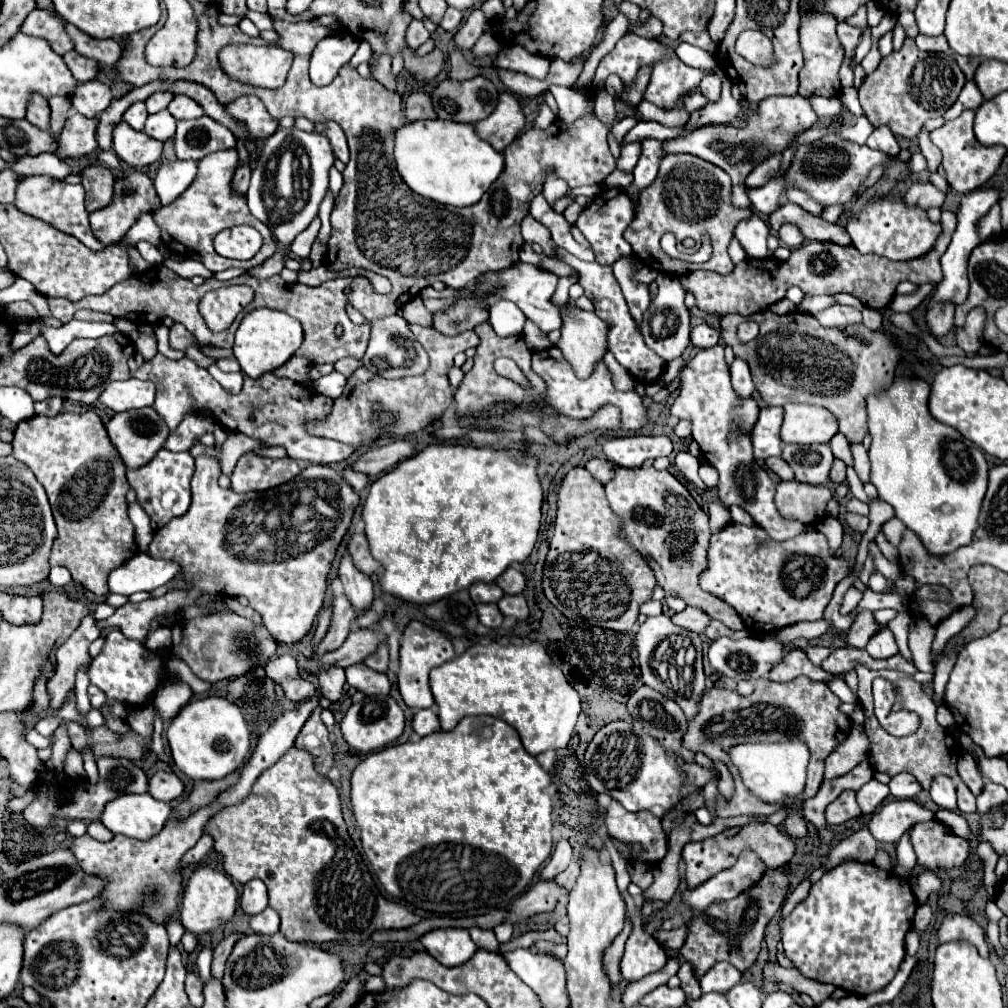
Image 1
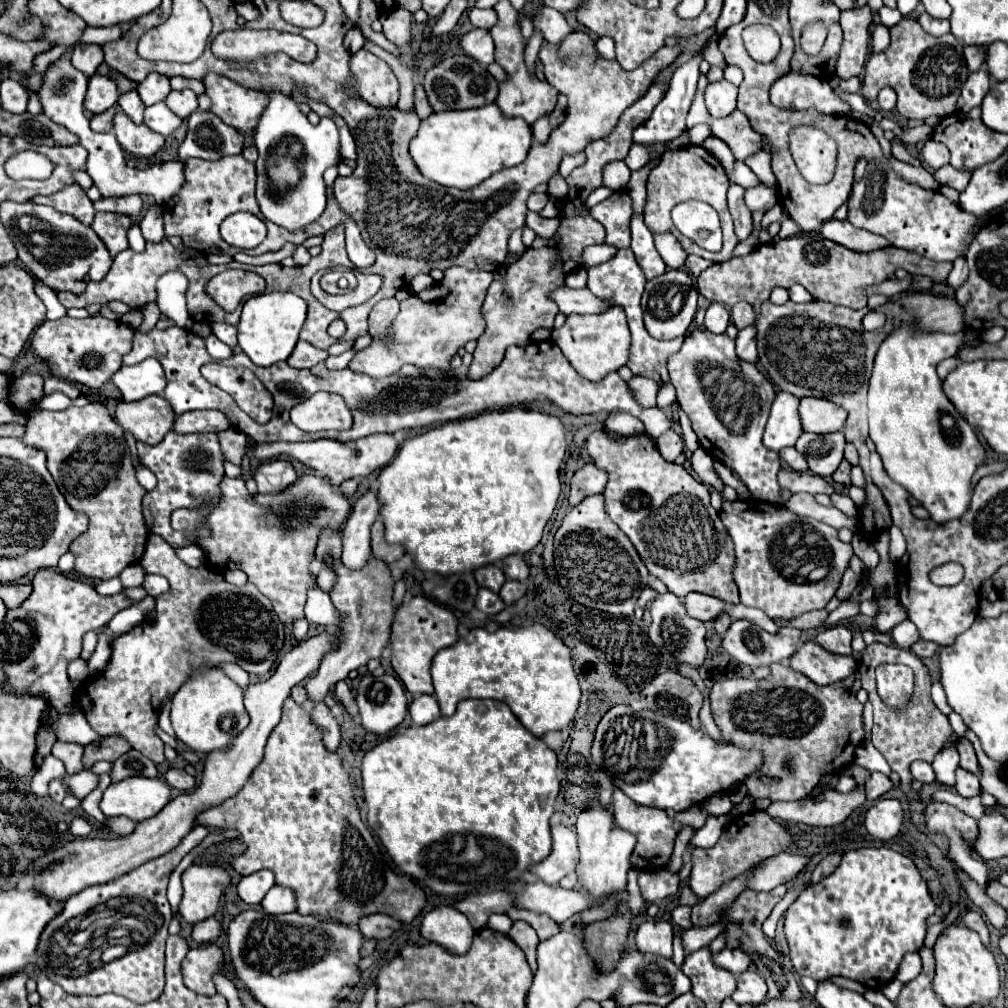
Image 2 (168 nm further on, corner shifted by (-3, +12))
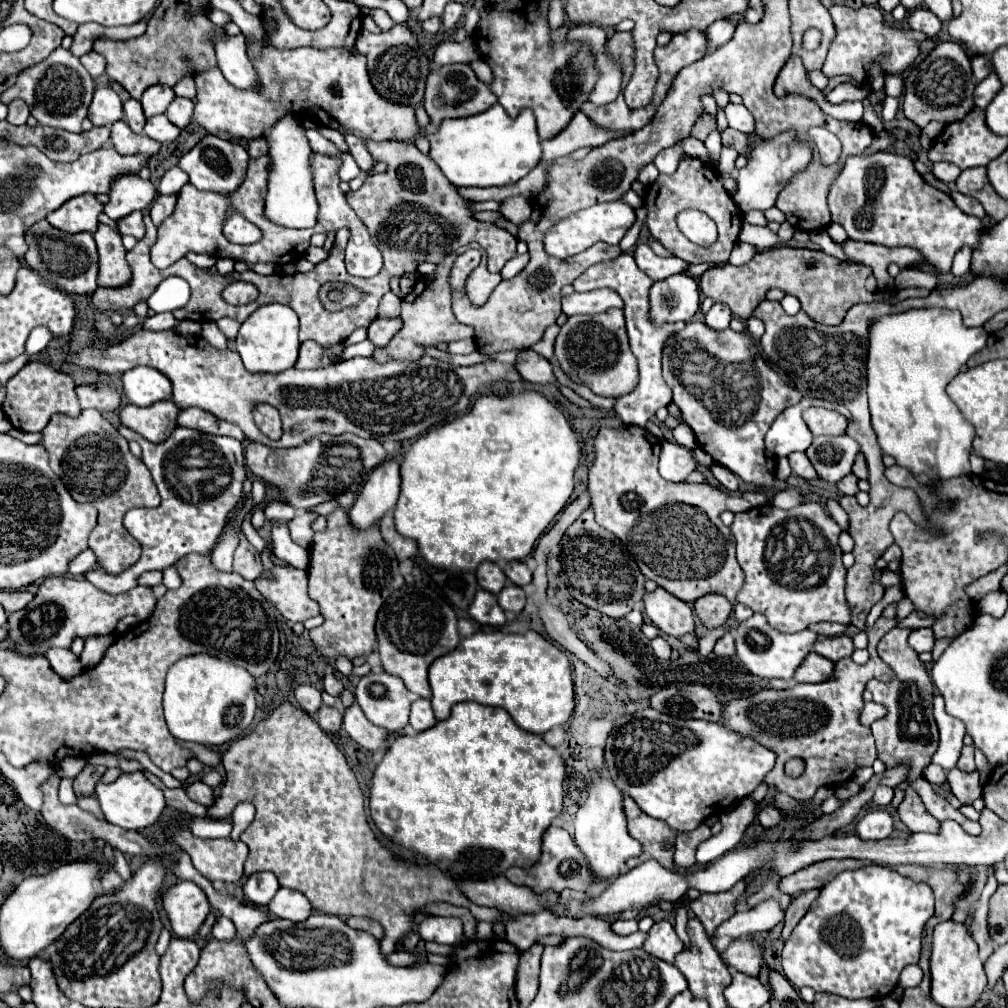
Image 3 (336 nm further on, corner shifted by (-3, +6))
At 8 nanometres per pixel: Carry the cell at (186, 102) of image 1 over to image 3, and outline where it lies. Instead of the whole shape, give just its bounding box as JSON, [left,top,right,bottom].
[166,98,194,128]

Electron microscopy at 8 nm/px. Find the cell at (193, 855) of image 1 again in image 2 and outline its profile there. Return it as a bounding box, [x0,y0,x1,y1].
[34,824,208,1004]

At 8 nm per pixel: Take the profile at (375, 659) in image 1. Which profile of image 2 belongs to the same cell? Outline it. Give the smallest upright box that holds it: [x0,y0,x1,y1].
[304,558,394,704]

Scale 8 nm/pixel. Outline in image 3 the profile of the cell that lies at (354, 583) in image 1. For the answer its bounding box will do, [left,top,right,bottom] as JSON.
[350,456,402,530]

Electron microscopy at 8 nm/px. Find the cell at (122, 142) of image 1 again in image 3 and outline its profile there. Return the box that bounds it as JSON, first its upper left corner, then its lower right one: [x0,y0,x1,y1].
[110,120,160,156]

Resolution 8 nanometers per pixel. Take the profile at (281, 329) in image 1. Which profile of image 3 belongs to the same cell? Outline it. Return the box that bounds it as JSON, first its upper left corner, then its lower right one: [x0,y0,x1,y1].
[236,304,298,372]

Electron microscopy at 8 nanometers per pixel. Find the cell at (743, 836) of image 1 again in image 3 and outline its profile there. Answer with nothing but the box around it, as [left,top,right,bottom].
[690,880,744,940]

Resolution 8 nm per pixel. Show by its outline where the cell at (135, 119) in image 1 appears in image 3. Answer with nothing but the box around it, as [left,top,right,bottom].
[124,100,146,134]

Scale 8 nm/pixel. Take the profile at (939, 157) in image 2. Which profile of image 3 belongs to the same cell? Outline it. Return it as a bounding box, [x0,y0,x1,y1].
[932,162,962,184]

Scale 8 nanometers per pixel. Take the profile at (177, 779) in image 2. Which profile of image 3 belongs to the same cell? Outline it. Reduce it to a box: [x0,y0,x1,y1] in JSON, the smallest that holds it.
[186,782,214,808]

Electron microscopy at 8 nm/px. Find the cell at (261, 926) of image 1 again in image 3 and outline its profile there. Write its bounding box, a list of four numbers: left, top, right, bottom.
[268,888,312,922]

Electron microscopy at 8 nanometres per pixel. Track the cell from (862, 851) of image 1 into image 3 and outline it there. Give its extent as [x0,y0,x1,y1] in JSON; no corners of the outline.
[782,890,818,942]

